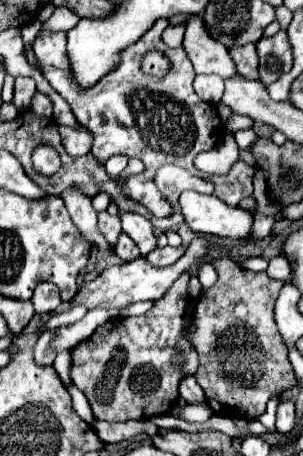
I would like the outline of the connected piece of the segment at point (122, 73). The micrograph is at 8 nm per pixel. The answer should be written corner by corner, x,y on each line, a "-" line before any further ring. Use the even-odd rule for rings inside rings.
157,19
153,27
143,37
139,37
139,41
129,45
129,49
121,51
119,65
113,71
109,71
103,79
99,79
97,85
87,89
70,78
73,77
73,73
65,49
67,37
63,31
37,37
35,57
39,69
43,71
52,88
69,103
77,121
93,131
95,143
91,155
99,163
105,163
113,155
137,157
145,163
149,179
153,179
159,167
173,163
191,171
193,175
207,177
209,181
213,181
215,195
223,203
237,207
241,199
249,197
253,192
255,167
238,159
225,175
207,175
195,169
195,155
201,151
211,151
217,145
221,137
221,119
217,115
217,109
207,101
201,101
193,91
195,71
185,51
181,47
171,49
161,41
161,33
167,25
167,19
-
149,51
159,51
171,57
171,67
165,77
155,77
141,71
141,61

